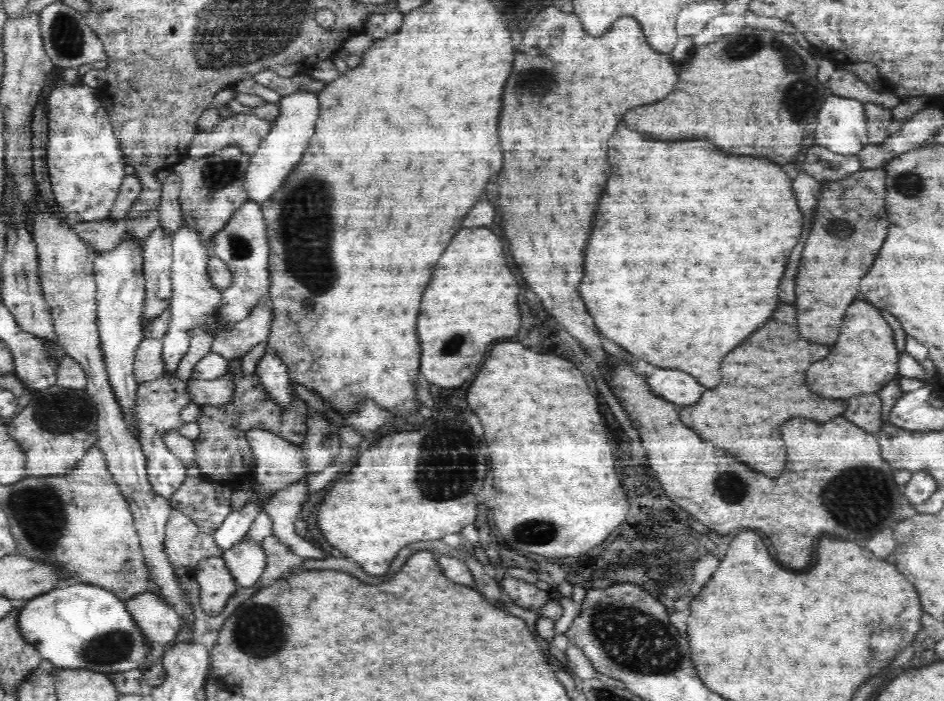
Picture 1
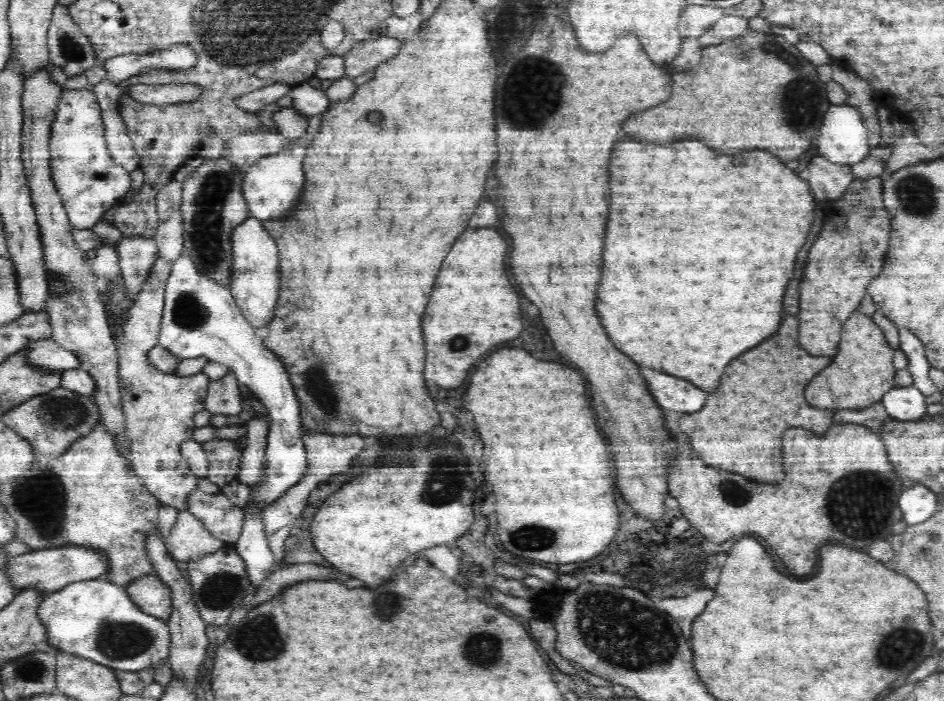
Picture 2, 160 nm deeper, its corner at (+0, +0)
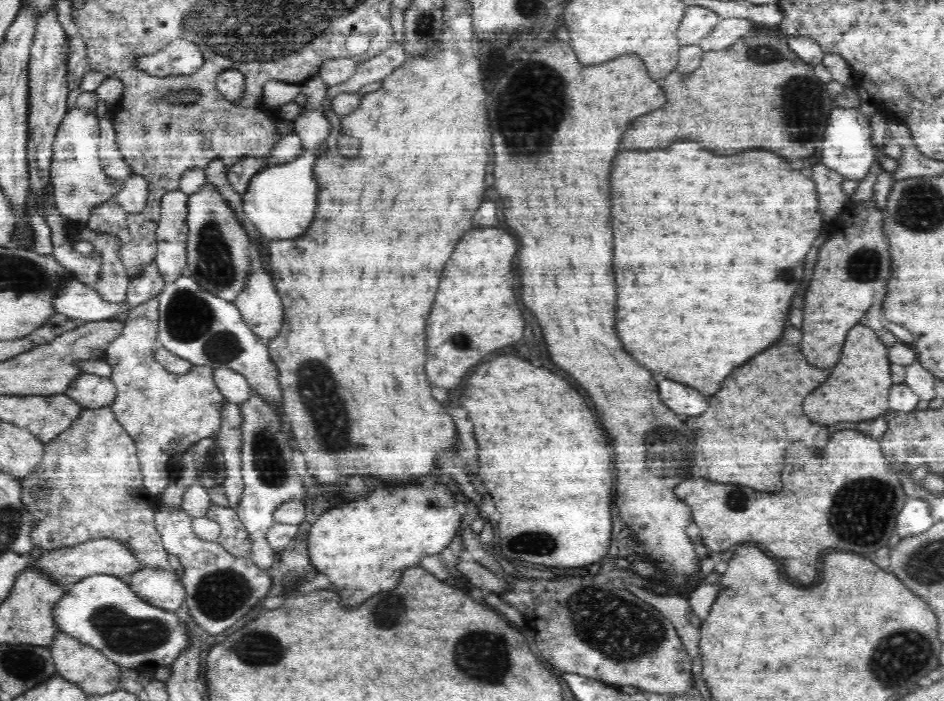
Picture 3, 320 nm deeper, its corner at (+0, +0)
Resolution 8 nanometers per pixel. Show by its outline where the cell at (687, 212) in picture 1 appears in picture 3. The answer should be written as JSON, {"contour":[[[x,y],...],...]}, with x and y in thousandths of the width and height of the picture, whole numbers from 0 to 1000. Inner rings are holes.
{"contour":[[[725,200],[708,208],[706,214],[657,217],[648,234],[648,322],[650,322],[650,388],[655,405],[653,468],[661,488],[663,502],[667,502],[678,519],[682,519],[686,528],[695,534],[708,536],[710,542],[720,542],[722,548],[729,548],[739,559],[758,562],[763,556],[763,548],[769,542],[771,531],[775,531],[775,525],[782,525],[784,519],[788,519],[788,514],[794,514],[801,502],[807,502],[809,496],[814,496],[814,491],[820,491],[828,479],[831,462],[835,456],[837,431],[852,397],[852,368],[860,354],[862,340],[867,340],[871,328],[873,314],[867,288],[862,260],[850,251],[845,243],[839,243],[839,237],[833,228],[811,214],[784,217],[780,223],[756,223],[754,217],[744,214],[744,208],[737,200]]]}

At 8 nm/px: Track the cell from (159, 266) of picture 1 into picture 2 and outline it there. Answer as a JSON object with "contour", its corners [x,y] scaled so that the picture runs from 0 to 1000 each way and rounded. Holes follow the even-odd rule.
{"contour":[[[167,358],[148,419],[142,425],[138,451],[131,462],[131,476],[123,492],[133,621],[140,631],[139,662],[158,705],[163,705],[172,722],[184,723],[191,730],[199,729],[199,708],[210,698],[210,682],[200,670],[191,636],[204,629],[203,616],[209,611],[206,591],[217,583],[216,573],[224,542],[214,529],[203,536],[190,538],[162,528],[155,511],[158,498],[167,492],[174,418],[181,385],[182,375]]]}

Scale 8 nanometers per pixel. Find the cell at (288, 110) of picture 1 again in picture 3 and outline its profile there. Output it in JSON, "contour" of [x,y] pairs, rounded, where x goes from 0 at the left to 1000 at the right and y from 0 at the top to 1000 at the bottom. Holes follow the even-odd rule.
{"contour":[[[323,213],[311,228],[288,234],[271,245],[256,278],[260,308],[270,320],[272,328],[285,344],[314,340],[322,334],[335,305],[337,262],[333,257],[335,221]]]}

